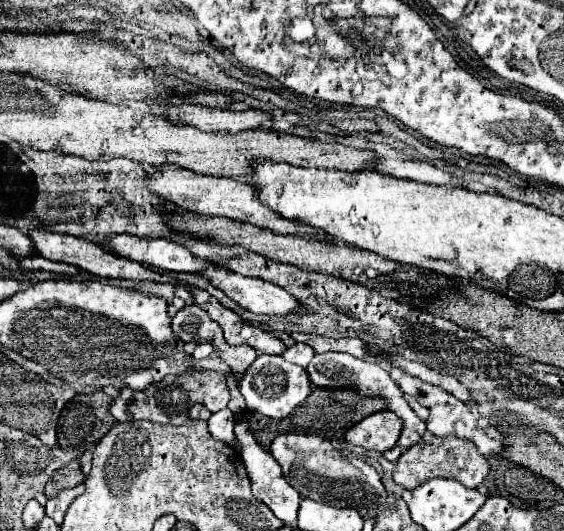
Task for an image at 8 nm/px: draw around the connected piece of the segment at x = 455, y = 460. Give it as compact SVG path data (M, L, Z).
M427 431L417 445L409 447L399 457L399 461L395 463L395 469L393 469L393 479L395 479L395 483L399 483L405 489L415 489L421 483L425 483L429 479L435 479L435 477L455 479L461 485L465 485L467 489L475 489L485 481L487 473L489 473L489 463L483 455L479 455L473 441L459 439L455 435L437 437L437 435Z

